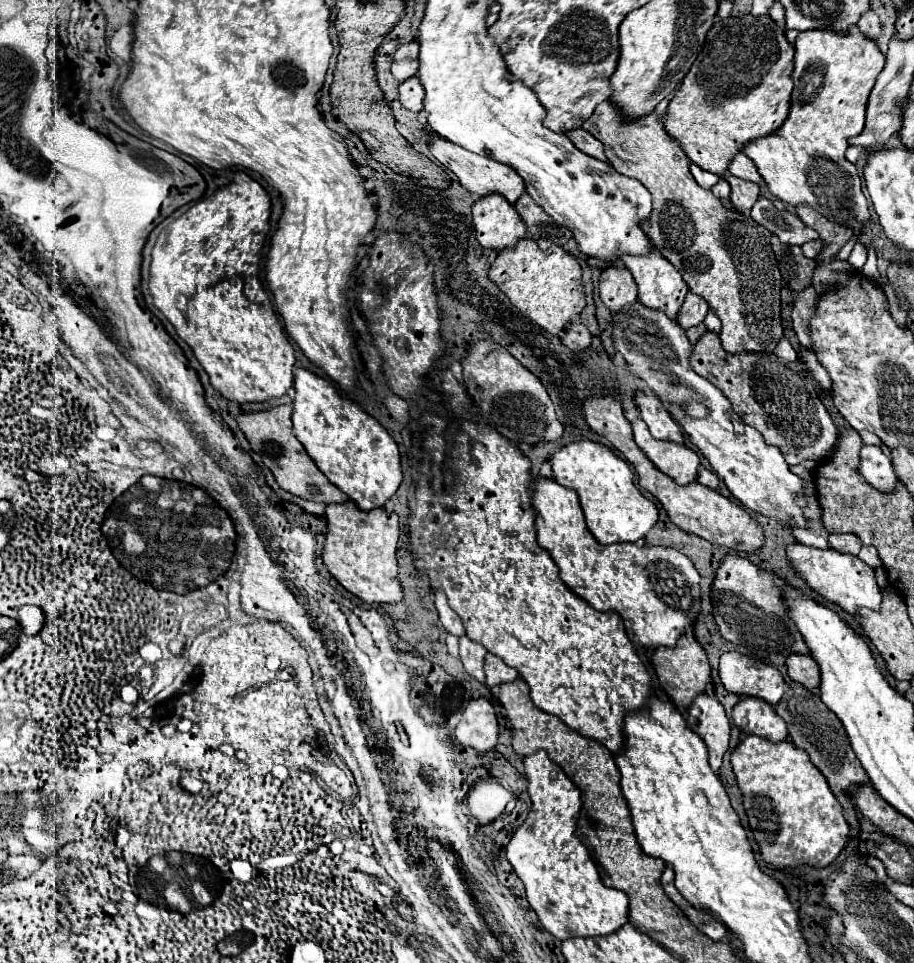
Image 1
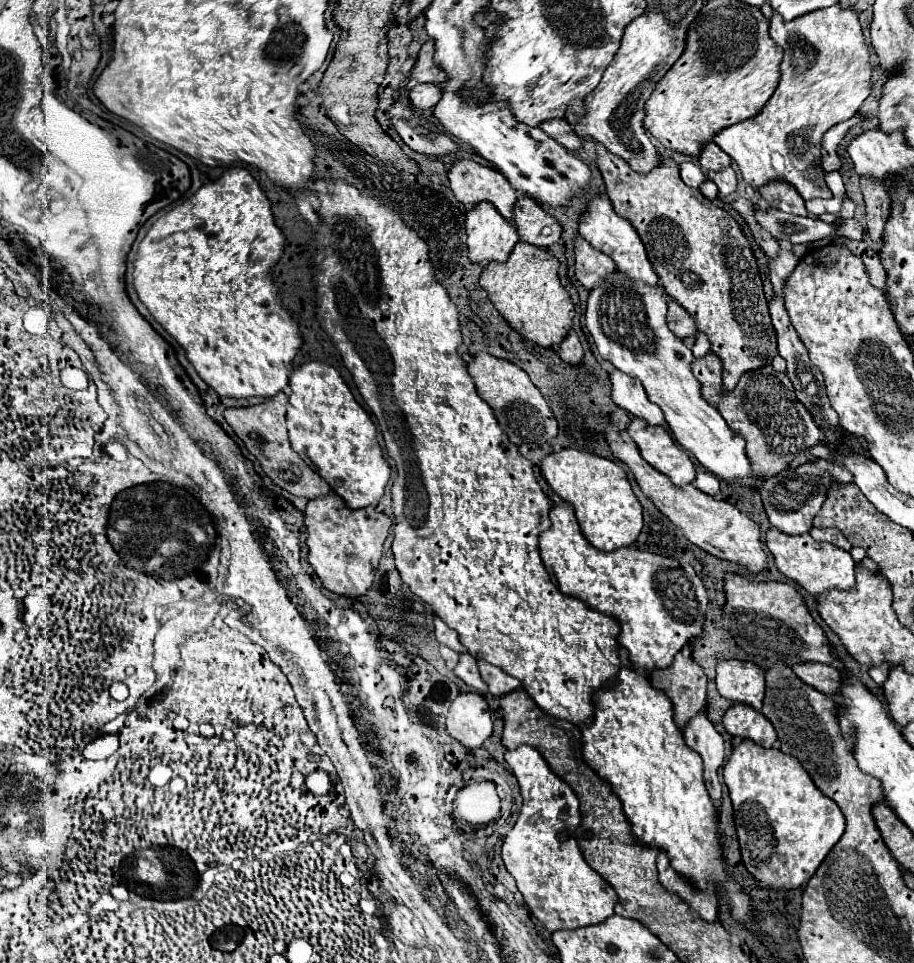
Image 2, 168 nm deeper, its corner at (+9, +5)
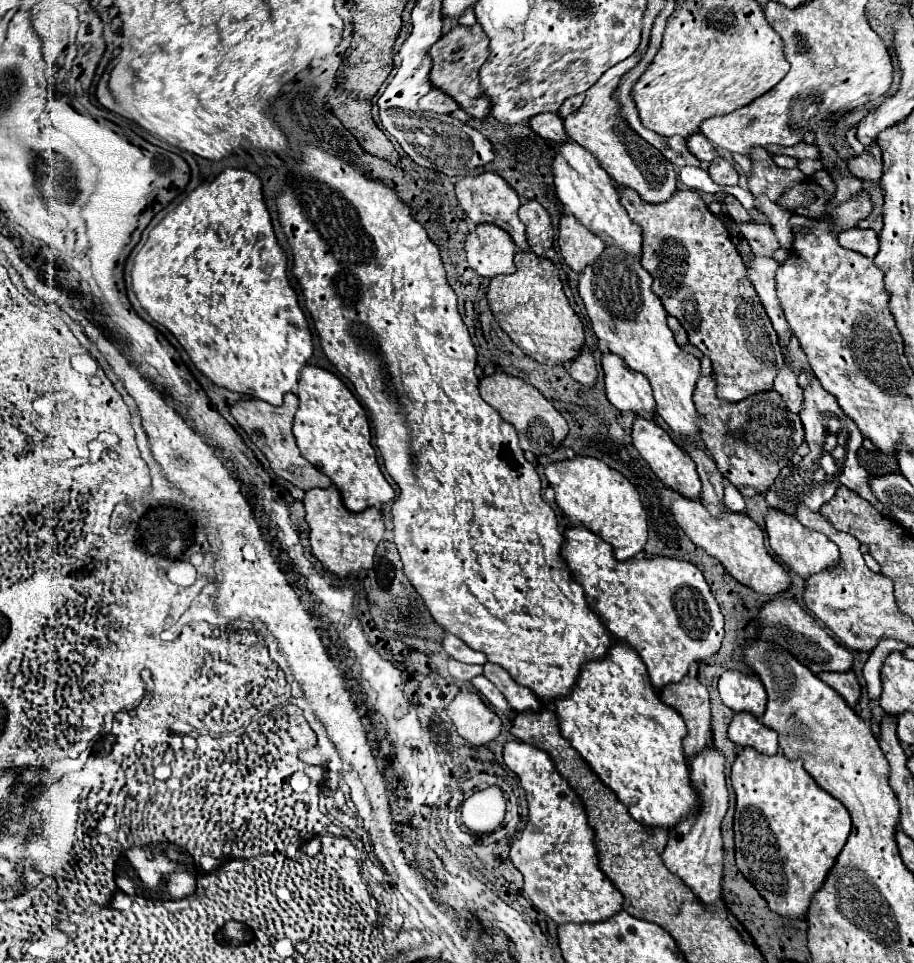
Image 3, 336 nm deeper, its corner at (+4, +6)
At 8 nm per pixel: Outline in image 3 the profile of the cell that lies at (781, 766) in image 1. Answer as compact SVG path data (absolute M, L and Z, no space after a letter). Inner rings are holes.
M744 748L732 764L732 788L736 792L736 866L748 882L766 898L772 912L790 918L804 918L812 894L824 884L828 870L850 834L850 814L842 802L822 790L804 770L802 760L788 760L784 754L766 756Z

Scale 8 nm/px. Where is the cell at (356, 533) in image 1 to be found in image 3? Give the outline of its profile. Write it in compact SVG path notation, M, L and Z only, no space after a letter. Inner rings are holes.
M334 484L330 488L308 490L302 502L306 508L306 522L310 526L312 554L324 566L324 570L336 574L338 578L346 578L372 568L376 546L384 538L386 530L380 510L368 508L364 512L350 512L342 504L342 496Z

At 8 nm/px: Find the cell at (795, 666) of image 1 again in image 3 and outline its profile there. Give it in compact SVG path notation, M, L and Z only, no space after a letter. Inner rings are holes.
M820 672L818 674L822 682L826 682L830 688L834 688L846 702L848 706L856 706L860 698L860 684L854 676L854 672Z

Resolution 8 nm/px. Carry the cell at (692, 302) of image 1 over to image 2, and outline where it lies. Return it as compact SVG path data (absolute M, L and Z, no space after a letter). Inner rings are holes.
M669 301L669 311L667 311L667 327L679 337L691 337L695 335L695 323L691 321L691 315L679 307L675 301Z

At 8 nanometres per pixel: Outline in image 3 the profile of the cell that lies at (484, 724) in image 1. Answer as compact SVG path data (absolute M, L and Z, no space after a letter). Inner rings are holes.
M460 692L446 712L452 718L456 732L472 746L484 746L500 734L500 718L476 692Z

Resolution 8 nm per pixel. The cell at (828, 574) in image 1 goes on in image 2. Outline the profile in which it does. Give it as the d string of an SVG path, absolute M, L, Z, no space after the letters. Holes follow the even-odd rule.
M771 527L767 531L767 547L775 557L777 569L789 577L791 581L799 583L807 593L811 595L819 595L827 589L851 589L855 585L855 561L847 551L841 551L839 547L831 545L831 543L819 543L815 539L809 537L809 533L805 535L785 535L779 529Z

